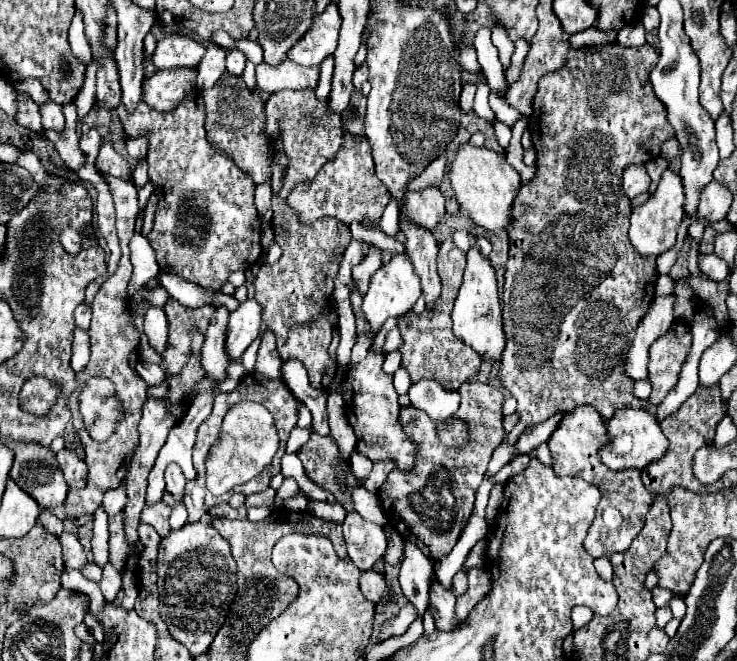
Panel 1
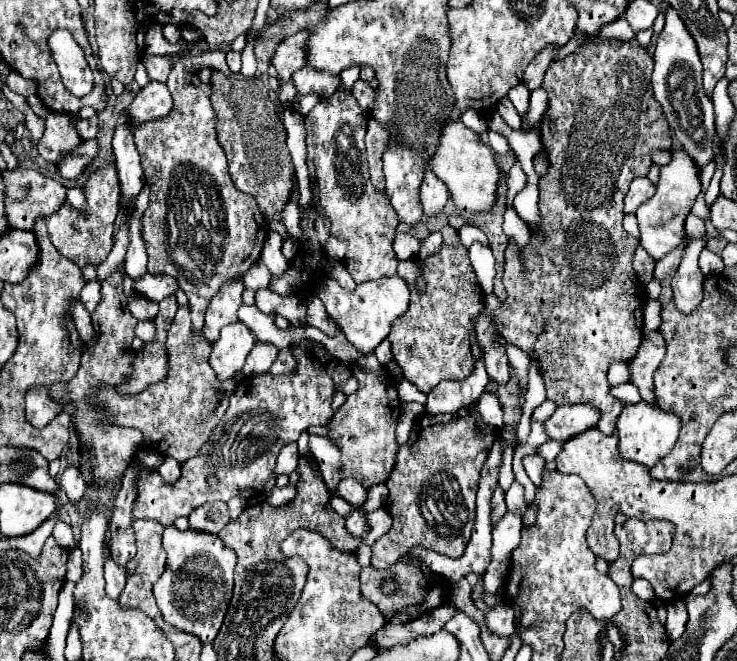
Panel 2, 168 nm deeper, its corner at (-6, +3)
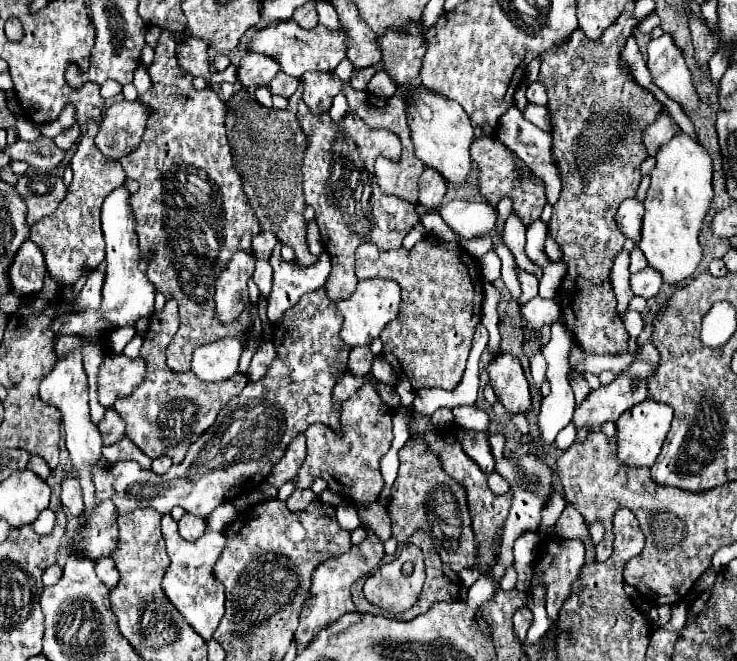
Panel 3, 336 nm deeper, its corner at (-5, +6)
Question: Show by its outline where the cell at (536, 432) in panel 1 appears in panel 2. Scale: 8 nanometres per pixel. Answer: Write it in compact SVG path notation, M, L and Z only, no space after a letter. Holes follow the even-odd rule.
M589 403L581 405L563 405L545 421L545 431L551 439L567 441L587 429L597 427L601 419L601 411Z

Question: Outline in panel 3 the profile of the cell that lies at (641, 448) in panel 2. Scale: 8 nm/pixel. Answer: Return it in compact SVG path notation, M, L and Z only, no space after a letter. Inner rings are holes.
M644 400L630 408L616 420L616 438L618 438L618 458L628 466L652 466L660 454L662 442L670 430L670 422L674 418L674 408L668 404L660 404L656 400Z

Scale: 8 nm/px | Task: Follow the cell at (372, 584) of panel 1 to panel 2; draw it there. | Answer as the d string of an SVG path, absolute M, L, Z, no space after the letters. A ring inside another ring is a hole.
M405 559L405 561L397 561L393 567L385 569L385 571L377 571L373 567L363 567L361 595L365 599L369 599L387 621L411 621L411 619L417 619L417 615L423 615L425 611L431 611L433 607L447 601L451 595L451 583L447 579L441 579L441 575L433 575L433 571L429 571L429 567L425 567L425 563L421 563L417 559L409 559L409 563L407 563L407 559ZM385 577L395 577L395 581L399 583L397 593L385 595L379 591L381 581Z

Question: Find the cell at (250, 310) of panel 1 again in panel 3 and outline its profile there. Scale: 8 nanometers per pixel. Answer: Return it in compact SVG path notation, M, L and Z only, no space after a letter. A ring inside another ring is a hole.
M220 338L212 344L196 348L192 356L192 372L204 382L222 382L238 372L244 344L238 338Z

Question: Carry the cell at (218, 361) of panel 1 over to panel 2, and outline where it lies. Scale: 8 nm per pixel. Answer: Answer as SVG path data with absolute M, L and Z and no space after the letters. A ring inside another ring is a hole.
M243 277L231 279L229 283L225 283L211 299L209 309L205 313L205 327L203 327L203 335L207 337L209 343L219 339L219 331L223 325L229 323L237 323L237 309L241 307L241 293L243 293L245 285L243 285Z

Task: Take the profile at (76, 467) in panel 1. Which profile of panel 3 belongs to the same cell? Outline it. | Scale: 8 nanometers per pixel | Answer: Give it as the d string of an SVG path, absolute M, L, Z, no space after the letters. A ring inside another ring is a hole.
M64 478L62 480L60 500L62 500L62 506L66 508L66 512L70 512L72 516L80 516L80 512L84 510L84 504L82 504L80 482L76 478Z

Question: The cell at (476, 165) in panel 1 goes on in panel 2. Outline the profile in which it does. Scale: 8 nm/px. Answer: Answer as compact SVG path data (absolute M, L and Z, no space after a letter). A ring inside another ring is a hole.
M449 119L449 123L445 123L445 127L441 129L439 147L433 159L429 159L429 165L431 165L431 171L439 175L439 179L447 185L457 209L463 215L477 215L477 213L491 211L495 201L497 181L499 181L499 169L493 161L491 149L483 145L481 137L471 129L467 129L463 121Z

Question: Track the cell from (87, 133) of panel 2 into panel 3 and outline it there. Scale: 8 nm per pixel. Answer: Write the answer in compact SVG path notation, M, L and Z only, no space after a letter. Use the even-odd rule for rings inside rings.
M74 124L72 128L68 128L68 130L60 132L60 134L54 138L54 142L56 142L56 146L58 146L58 148L68 150L68 148L78 140L78 136L80 136L80 126L78 126L78 124Z

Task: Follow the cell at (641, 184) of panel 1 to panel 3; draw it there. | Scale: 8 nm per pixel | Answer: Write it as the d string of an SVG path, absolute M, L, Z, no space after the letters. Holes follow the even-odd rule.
M636 196L632 198L626 198L620 208L618 208L618 214L616 214L616 220L618 220L618 226L620 230L638 240L640 238L640 224L642 224L642 216L644 216L644 202L638 200Z

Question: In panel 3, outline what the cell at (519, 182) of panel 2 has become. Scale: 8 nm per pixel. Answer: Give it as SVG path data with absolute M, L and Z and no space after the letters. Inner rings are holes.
M513 211L510 212L510 216L508 216L506 224L504 224L504 232L502 232L504 242L506 242L506 246L512 250L514 258L516 258L516 264L518 264L520 268L536 274L536 276L540 278L540 268L536 268L536 266L528 260L528 256L524 254L524 242L526 242L524 232L526 232L526 226L523 225Z

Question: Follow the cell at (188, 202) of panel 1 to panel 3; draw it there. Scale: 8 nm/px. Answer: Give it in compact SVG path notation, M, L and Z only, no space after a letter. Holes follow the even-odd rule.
M164 30L160 36L158 46L154 48L154 62L150 64L152 72L152 92L142 94L144 104L152 108L152 116L148 118L146 132L138 144L136 150L120 158L124 172L128 178L134 178L140 184L140 190L132 194L130 204L136 216L136 234L140 242L140 256L148 262L146 276L152 280L158 292L162 292L166 298L172 298L180 306L180 330L172 338L172 342L166 348L166 362L172 370L184 372L190 368L192 354L198 346L210 344L224 336L236 336L242 340L242 344L248 344L248 340L262 336L262 322L258 315L257 306L248 303L242 314L230 324L216 324L212 316L212 292L214 282L220 276L220 272L226 268L230 258L236 252L252 254L252 238L260 234L258 220L242 192L240 176L234 170L230 144L226 140L224 132L224 116L226 106L224 100L212 90L196 90L192 86L192 74L184 72L176 58L176 42L172 32Z

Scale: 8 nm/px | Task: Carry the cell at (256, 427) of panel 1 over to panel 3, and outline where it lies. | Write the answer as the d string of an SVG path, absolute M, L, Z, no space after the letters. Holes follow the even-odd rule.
M168 300L160 312L150 316L150 328L144 334L142 356L148 358L148 376L144 384L136 388L136 394L116 400L114 408L126 422L126 436L150 458L158 458L166 454L178 464L188 446L200 432L208 430L216 420L216 414L228 404L231 398L238 396L248 383L245 374L222 382L202 382L192 372L172 372L166 364L166 344L178 330L178 304L176 300Z

